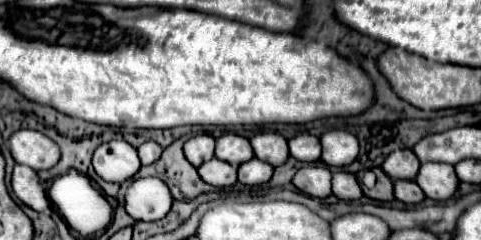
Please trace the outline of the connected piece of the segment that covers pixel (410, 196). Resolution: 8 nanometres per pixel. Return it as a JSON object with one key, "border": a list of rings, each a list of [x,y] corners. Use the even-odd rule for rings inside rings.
{"border":[[[396,180],[394,182],[394,194],[404,204],[420,204],[426,198],[422,188],[414,180]]]}

